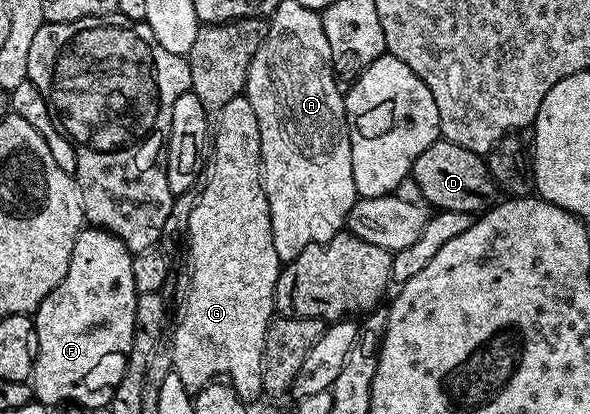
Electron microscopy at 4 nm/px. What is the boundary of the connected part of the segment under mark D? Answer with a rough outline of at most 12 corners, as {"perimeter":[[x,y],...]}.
{"perimeter":[[443,138],[410,175],[424,203],[480,214],[498,196],[487,159]]}

